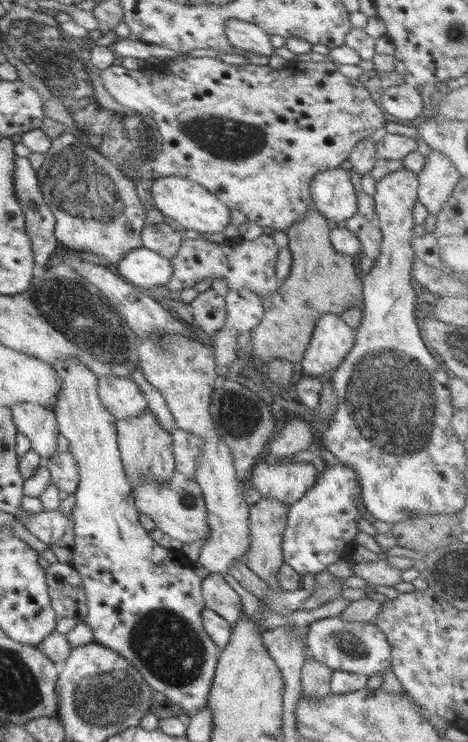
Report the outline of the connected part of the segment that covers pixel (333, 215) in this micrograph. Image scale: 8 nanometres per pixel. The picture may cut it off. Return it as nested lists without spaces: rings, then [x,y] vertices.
[[[340,166],[319,172],[310,181],[313,206],[332,224],[343,225],[348,218],[357,214],[357,196],[353,191],[350,176],[351,174]]]

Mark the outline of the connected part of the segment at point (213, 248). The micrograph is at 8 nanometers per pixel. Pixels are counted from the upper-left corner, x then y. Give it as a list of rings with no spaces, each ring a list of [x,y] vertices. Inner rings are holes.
[[[263,233],[254,240],[239,238],[232,241],[215,243],[201,238],[182,238],[180,249],[170,259],[172,264],[172,277],[165,284],[168,290],[179,294],[184,288],[192,288],[200,280],[213,280],[226,282],[228,292],[249,290],[261,298],[276,292],[280,281],[275,275],[275,266],[278,260],[279,248],[274,238]]]

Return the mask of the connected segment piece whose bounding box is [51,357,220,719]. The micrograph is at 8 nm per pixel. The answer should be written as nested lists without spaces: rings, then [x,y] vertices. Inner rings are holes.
[[[78,357],[56,359],[51,364],[60,378],[60,391],[53,408],[58,434],[70,443],[69,452],[74,456],[79,471],[79,482],[74,491],[74,547],[70,550],[82,558],[82,564],[72,564],[82,578],[88,606],[88,616],[83,620],[94,634],[94,642],[114,650],[126,658],[152,691],[164,694],[168,702],[182,708],[186,719],[208,705],[207,697],[216,674],[220,648],[208,636],[202,624],[205,600],[202,596],[202,579],[193,567],[184,566],[180,556],[174,558],[172,549],[159,546],[143,528],[139,512],[134,506],[132,484],[123,470],[118,449],[117,419],[105,410],[99,400],[98,376],[88,369]]]

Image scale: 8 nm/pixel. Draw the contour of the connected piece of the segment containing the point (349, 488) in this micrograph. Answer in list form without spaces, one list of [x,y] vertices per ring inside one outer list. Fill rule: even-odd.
[[[340,462],[336,466],[327,466],[304,496],[288,507],[281,545],[283,562],[304,576],[308,572],[322,572],[329,564],[342,558],[348,560],[346,549],[356,546],[352,539],[358,532],[357,520],[362,518],[356,504],[359,497],[362,499],[357,479],[350,468]]]

